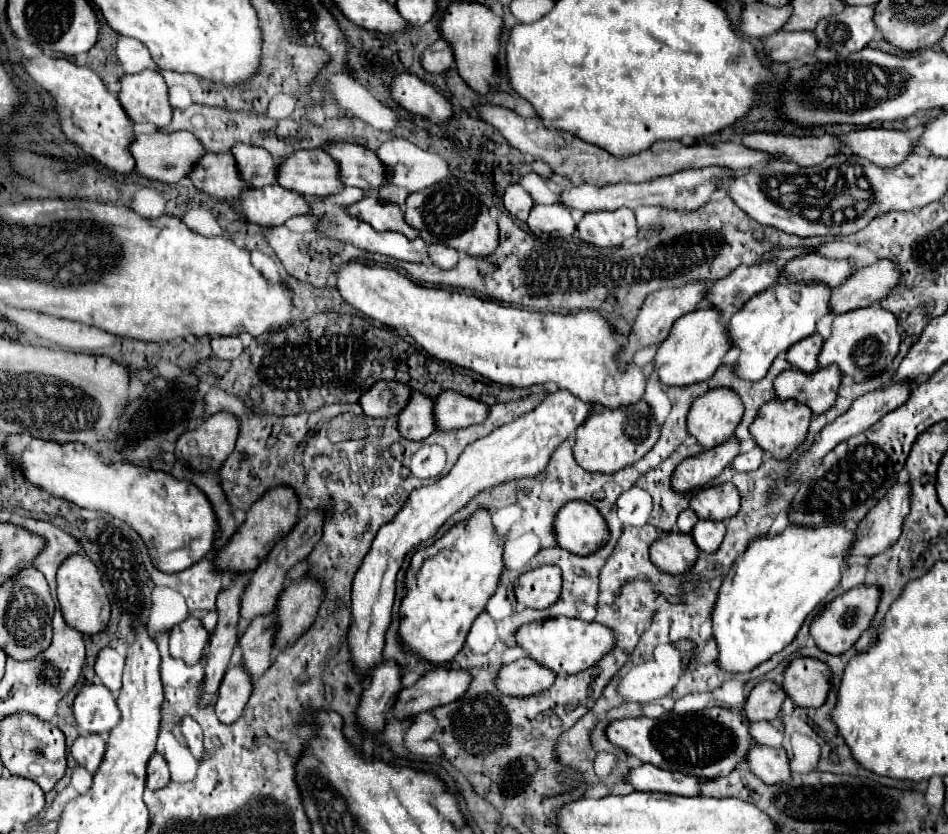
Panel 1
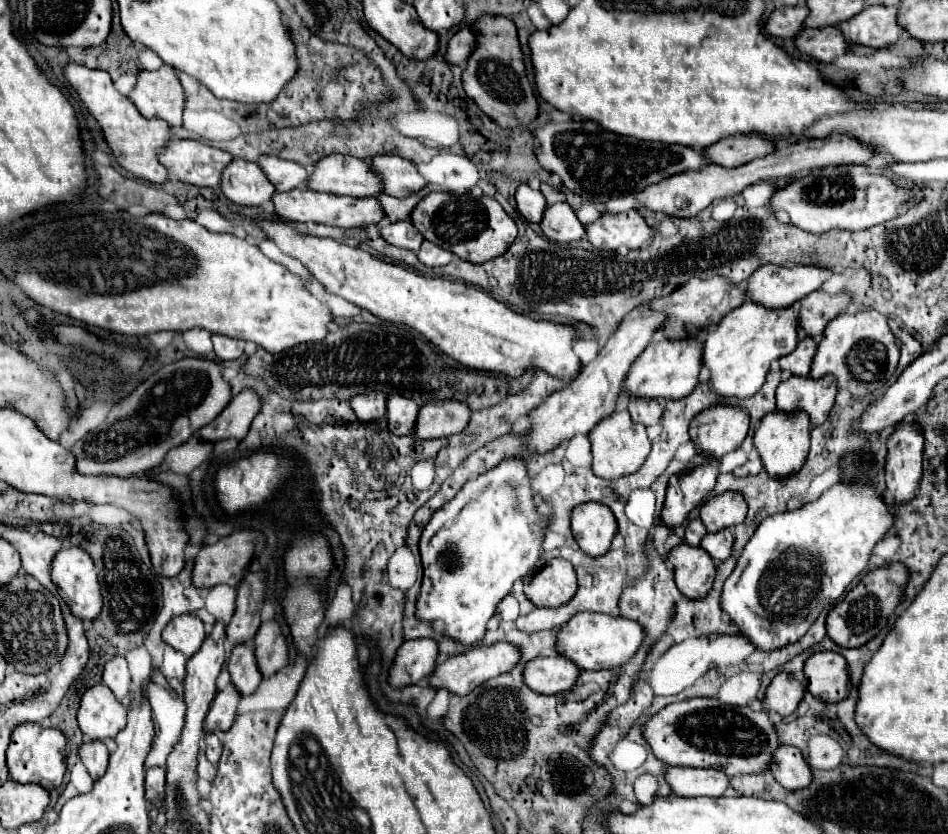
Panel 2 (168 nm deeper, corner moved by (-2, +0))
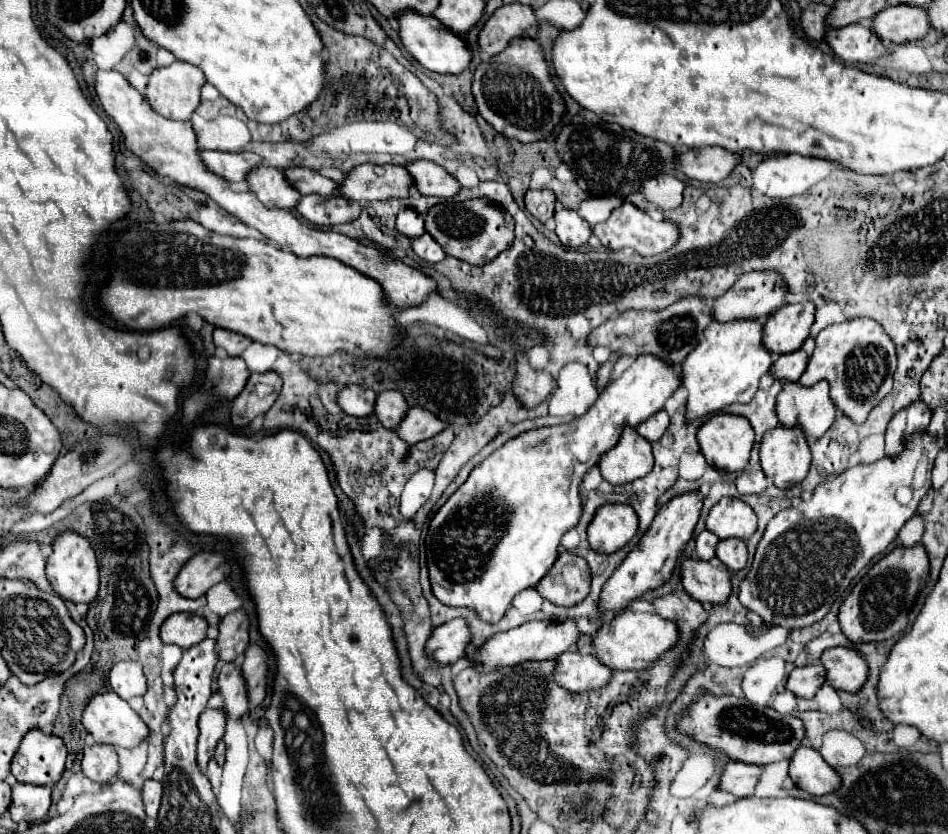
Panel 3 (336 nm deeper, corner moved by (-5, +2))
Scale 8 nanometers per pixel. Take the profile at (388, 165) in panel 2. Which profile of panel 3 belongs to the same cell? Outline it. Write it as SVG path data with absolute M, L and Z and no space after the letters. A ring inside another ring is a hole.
M417 160L405 166L413 176L413 188L417 194L453 198L459 192L459 184L441 166L429 160Z

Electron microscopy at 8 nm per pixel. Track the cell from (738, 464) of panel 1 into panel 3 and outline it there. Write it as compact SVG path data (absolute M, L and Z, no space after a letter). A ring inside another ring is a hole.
M757 470L757 472L741 472L735 480L737 484L737 490L741 494L759 494L767 488L767 480L765 480L765 474L763 470Z

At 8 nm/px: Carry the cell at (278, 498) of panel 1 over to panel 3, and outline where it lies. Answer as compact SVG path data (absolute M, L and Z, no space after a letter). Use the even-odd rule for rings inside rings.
M199 552L177 574L175 590L187 598L203 596L211 586L223 582L231 572L223 552Z

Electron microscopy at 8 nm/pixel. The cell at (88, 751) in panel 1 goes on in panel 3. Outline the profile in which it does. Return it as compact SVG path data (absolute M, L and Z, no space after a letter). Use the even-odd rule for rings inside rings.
M95 744L83 750L83 772L93 782L111 782L119 772L117 752L113 746Z

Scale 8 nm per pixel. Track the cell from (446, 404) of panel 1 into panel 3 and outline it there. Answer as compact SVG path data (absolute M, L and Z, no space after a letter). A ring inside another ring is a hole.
M415 406L415 408L409 408L405 420L397 426L397 434L407 444L417 444L417 442L423 442L423 440L433 438L435 434L443 432L447 426L449 424L445 424L443 420L433 416L429 410Z

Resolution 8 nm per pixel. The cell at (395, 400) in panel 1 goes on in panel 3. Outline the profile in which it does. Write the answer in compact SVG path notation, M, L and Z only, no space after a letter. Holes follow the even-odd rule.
M347 386L339 392L337 402L339 402L343 412L359 418L359 416L373 414L375 398L377 398L377 394L373 390L367 390L367 388L361 388L361 386Z

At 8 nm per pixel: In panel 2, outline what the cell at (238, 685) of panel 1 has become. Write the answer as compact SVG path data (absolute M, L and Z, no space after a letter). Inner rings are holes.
M234 686L220 690L206 714L204 734L212 734L218 730L230 730L230 726L234 724L234 718L236 718L238 702L240 702L240 698L238 698L238 690L234 690Z

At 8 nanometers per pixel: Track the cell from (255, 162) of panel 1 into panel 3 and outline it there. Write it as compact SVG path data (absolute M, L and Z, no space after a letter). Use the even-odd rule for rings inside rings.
M293 166L293 168L285 168L283 174L289 182L293 182L293 188L297 188L297 192L301 192L301 196L305 196L305 194L333 196L337 192L337 182L317 174L311 168Z

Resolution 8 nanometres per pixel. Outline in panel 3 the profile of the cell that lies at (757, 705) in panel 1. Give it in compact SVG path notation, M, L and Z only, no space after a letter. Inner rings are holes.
M815 664L795 668L789 674L785 688L793 692L797 698L813 698L823 682L825 682L825 668L821 664Z

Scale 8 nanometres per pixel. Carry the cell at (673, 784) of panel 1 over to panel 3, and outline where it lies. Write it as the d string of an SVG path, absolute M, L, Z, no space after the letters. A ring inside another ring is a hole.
M729 762L723 768L723 774L719 778L719 790L725 790L737 798L751 796L755 790L755 784L759 780L759 774L761 774L759 766Z

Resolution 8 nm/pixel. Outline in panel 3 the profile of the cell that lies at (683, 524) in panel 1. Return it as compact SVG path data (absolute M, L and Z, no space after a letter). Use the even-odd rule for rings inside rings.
M703 530L701 534L695 536L695 552L701 560L711 560L715 556L715 544L719 542L717 536L713 536L713 532Z

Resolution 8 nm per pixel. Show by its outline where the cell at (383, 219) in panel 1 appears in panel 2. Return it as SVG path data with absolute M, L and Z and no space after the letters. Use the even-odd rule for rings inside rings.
M308 188L274 194L272 202L276 214L290 222L316 222L316 224L340 226L340 228L360 228L360 226L378 224L384 218L384 210L376 198L334 198L334 194L320 194Z

